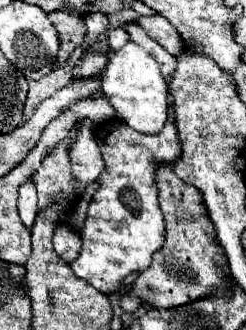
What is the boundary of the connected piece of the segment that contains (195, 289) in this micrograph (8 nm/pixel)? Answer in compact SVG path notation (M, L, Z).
M169 162L157 164L155 182L159 190L159 204L167 224L167 236L163 248L153 256L151 266L137 276L129 292L149 308L173 308L207 294L223 294L229 282L223 280L223 274L219 274L217 266L225 264L227 258L217 242L217 234L207 216L201 192L195 186L181 182L173 172L173 164Z

